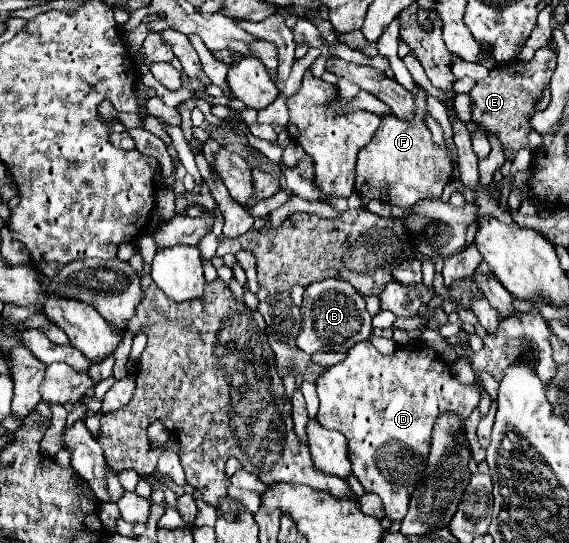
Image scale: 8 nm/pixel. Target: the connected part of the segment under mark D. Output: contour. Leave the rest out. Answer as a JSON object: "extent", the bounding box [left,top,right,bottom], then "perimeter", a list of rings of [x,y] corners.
{"extent":[318,340,480,520],"perimeter":[[[368,340],[348,350],[344,362],[330,366],[318,380],[318,422],[338,430],[348,440],[352,472],[366,492],[382,498],[386,518],[402,520],[410,492],[418,482],[430,450],[432,426],[438,414],[452,410],[466,418],[480,400],[476,384],[460,384],[440,354],[418,342],[398,346],[396,352],[380,354]]]}

